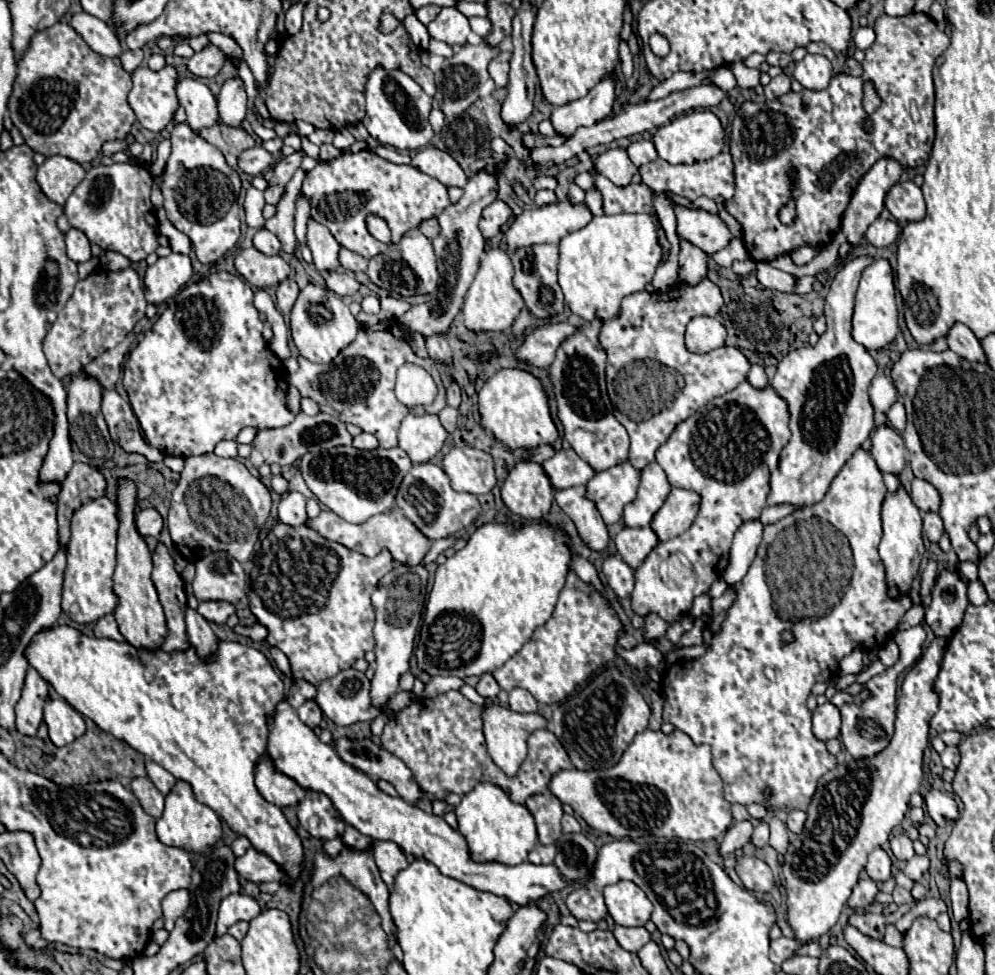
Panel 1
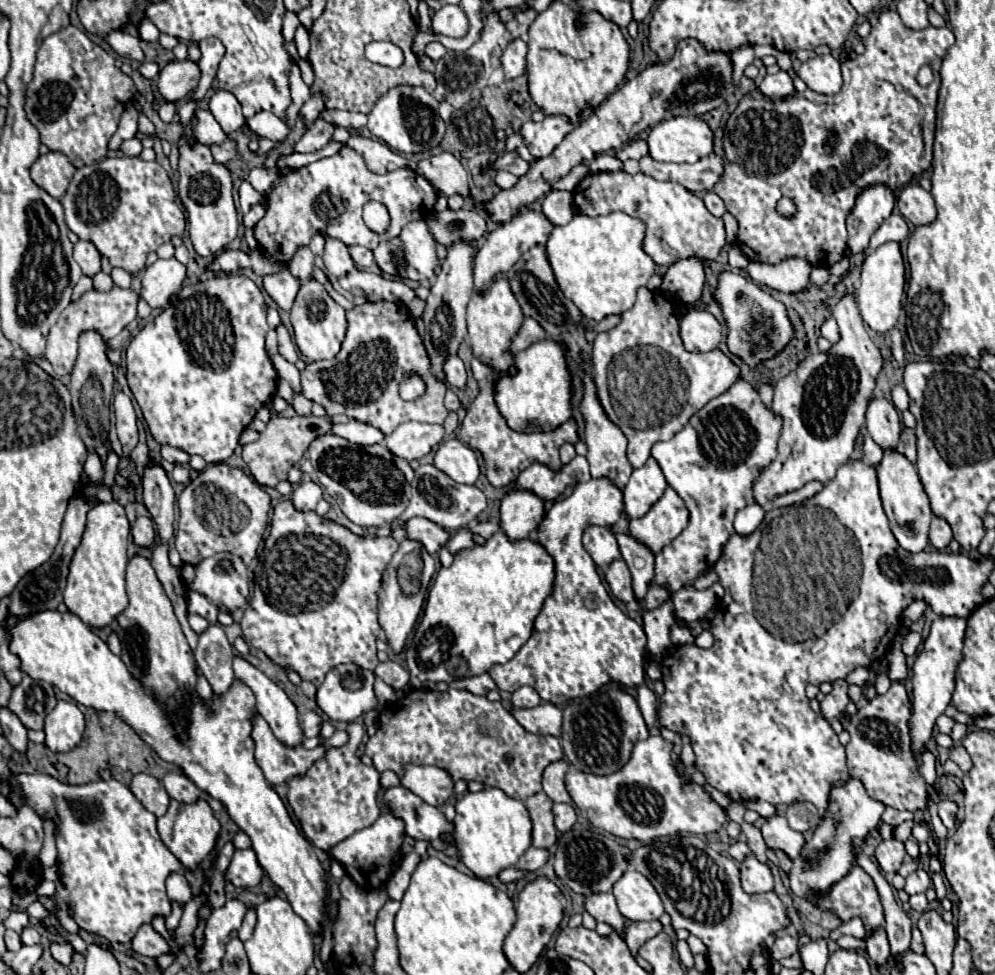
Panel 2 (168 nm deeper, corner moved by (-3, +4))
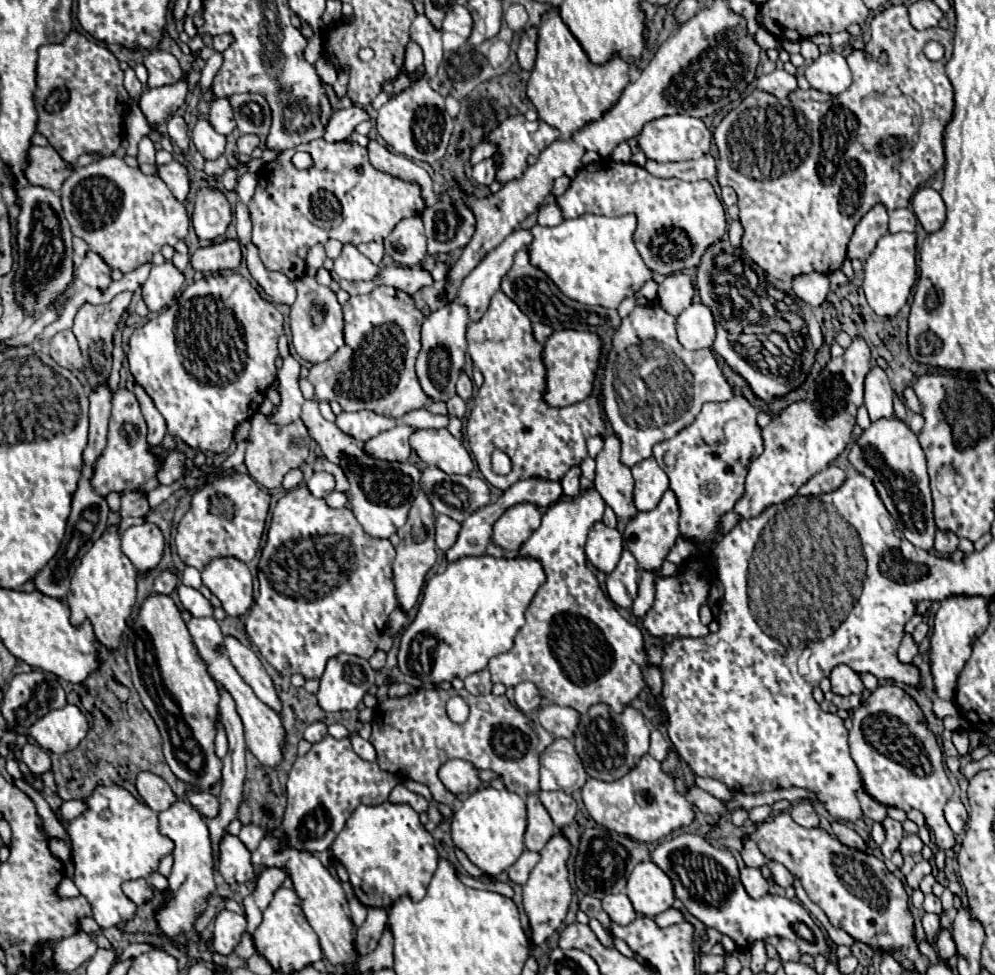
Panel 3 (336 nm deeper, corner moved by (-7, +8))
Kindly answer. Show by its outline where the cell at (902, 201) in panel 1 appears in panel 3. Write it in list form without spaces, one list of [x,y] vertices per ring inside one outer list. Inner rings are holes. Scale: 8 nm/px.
[[[920,187],[912,197],[912,209],[926,233],[936,233],[942,229],[946,221],[946,207],[938,191],[932,187]]]

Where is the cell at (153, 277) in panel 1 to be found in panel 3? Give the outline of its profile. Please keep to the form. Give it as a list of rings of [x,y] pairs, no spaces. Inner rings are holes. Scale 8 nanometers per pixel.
[[[166,261],[164,265],[154,265],[150,277],[142,285],[142,297],[146,307],[152,313],[168,307],[182,285],[184,285],[184,275],[170,261]]]

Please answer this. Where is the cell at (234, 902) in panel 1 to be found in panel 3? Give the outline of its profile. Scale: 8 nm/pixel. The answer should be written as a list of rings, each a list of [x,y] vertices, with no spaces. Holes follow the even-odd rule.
[[[228,909],[216,915],[214,927],[214,949],[222,955],[230,955],[234,947],[240,943],[242,933],[246,931],[246,917],[232,913]]]

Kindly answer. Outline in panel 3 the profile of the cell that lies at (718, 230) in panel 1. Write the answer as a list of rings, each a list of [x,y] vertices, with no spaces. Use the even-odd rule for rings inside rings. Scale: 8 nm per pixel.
[[[612,159],[584,165],[572,179],[570,187],[556,197],[556,205],[564,219],[574,219],[586,213],[604,217],[636,215],[638,225],[634,231],[634,245],[646,267],[664,277],[694,269],[702,253],[726,233],[724,205],[710,181],[688,183],[680,179],[660,179],[650,175],[644,167],[634,163],[614,163]]]

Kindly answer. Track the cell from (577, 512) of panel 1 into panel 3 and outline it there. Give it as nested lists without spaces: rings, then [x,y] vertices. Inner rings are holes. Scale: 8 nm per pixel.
[[[602,521],[594,523],[586,541],[588,561],[598,571],[612,573],[620,559],[620,553],[622,553],[622,535],[616,529],[604,525]]]

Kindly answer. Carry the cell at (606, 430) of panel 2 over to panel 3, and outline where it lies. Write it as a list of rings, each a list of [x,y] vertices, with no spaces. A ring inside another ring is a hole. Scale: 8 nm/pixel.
[[[604,437],[604,449],[596,457],[596,491],[618,519],[632,519],[638,509],[632,501],[634,479],[626,465],[620,463],[620,441]]]

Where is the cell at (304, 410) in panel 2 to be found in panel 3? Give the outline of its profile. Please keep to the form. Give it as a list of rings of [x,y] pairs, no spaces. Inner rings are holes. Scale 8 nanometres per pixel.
[[[354,411],[354,413],[340,413],[336,417],[336,425],[358,443],[366,443],[368,439],[376,437],[378,433],[392,429],[398,425],[398,419],[390,419],[378,415],[374,411]]]

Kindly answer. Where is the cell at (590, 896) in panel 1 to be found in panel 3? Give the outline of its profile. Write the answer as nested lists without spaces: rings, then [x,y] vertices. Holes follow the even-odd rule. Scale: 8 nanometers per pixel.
[[[620,893],[620,895],[606,895],[602,899],[602,905],[604,905],[606,913],[610,915],[610,919],[616,921],[618,925],[628,925],[628,923],[632,923],[638,917],[638,913],[634,911],[628,895],[624,895],[624,893]]]

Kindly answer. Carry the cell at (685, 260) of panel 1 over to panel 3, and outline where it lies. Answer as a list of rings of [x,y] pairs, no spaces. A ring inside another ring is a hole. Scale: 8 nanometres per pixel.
[[[672,273],[664,279],[664,283],[658,285],[658,297],[656,303],[670,315],[678,317],[682,309],[686,309],[692,303],[694,297],[694,283],[684,273]]]

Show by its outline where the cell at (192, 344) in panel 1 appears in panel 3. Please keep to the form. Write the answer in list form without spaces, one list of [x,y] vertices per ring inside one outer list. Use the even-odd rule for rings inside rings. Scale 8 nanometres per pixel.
[[[208,273],[208,275],[204,275],[202,279],[198,279],[198,281],[194,281],[192,285],[188,285],[188,287],[184,289],[184,293],[180,295],[180,299],[178,299],[174,305],[170,305],[168,309],[164,309],[158,317],[150,319],[150,321],[144,323],[142,327],[136,327],[136,329],[134,329],[134,333],[132,333],[132,337],[130,337],[130,351],[126,353],[126,357],[128,357],[130,371],[132,371],[134,379],[136,379],[136,383],[140,383],[140,385],[146,389],[146,393],[154,399],[154,405],[158,407],[158,411],[160,411],[162,417],[166,419],[168,431],[174,433],[174,435],[176,435],[180,441],[184,441],[186,445],[196,447],[196,449],[200,449],[200,451],[204,451],[204,453],[222,453],[222,451],[228,449],[228,445],[232,443],[234,429],[236,429],[242,421],[250,419],[250,417],[258,411],[260,403],[262,403],[264,397],[266,397],[264,391],[266,391],[266,389],[272,385],[272,381],[276,379],[274,361],[276,361],[276,357],[278,357],[278,337],[284,333],[282,323],[284,323],[282,313],[280,313],[272,303],[264,301],[264,299],[260,297],[260,293],[250,285],[250,281],[248,281],[246,277],[242,277],[240,273]]]

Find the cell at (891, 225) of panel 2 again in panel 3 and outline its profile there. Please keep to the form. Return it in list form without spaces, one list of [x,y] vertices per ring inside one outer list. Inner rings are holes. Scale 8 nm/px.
[[[896,209],[890,213],[890,233],[900,233],[900,231],[914,231],[916,229],[916,215],[912,209]]]

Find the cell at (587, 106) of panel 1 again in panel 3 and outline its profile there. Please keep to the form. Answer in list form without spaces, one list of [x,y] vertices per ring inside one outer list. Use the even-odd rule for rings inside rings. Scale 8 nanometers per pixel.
[[[514,115],[514,117],[508,117],[504,119],[496,129],[492,129],[484,139],[494,143],[496,145],[496,155],[494,155],[494,161],[498,163],[496,167],[496,181],[500,185],[512,181],[512,179],[518,179],[522,177],[522,173],[526,171],[528,163],[528,155],[538,155],[542,149],[546,149],[550,143],[554,143],[556,139],[560,137],[558,129],[554,129],[552,125],[544,123],[542,119],[536,119],[536,121],[528,121],[524,115]]]

